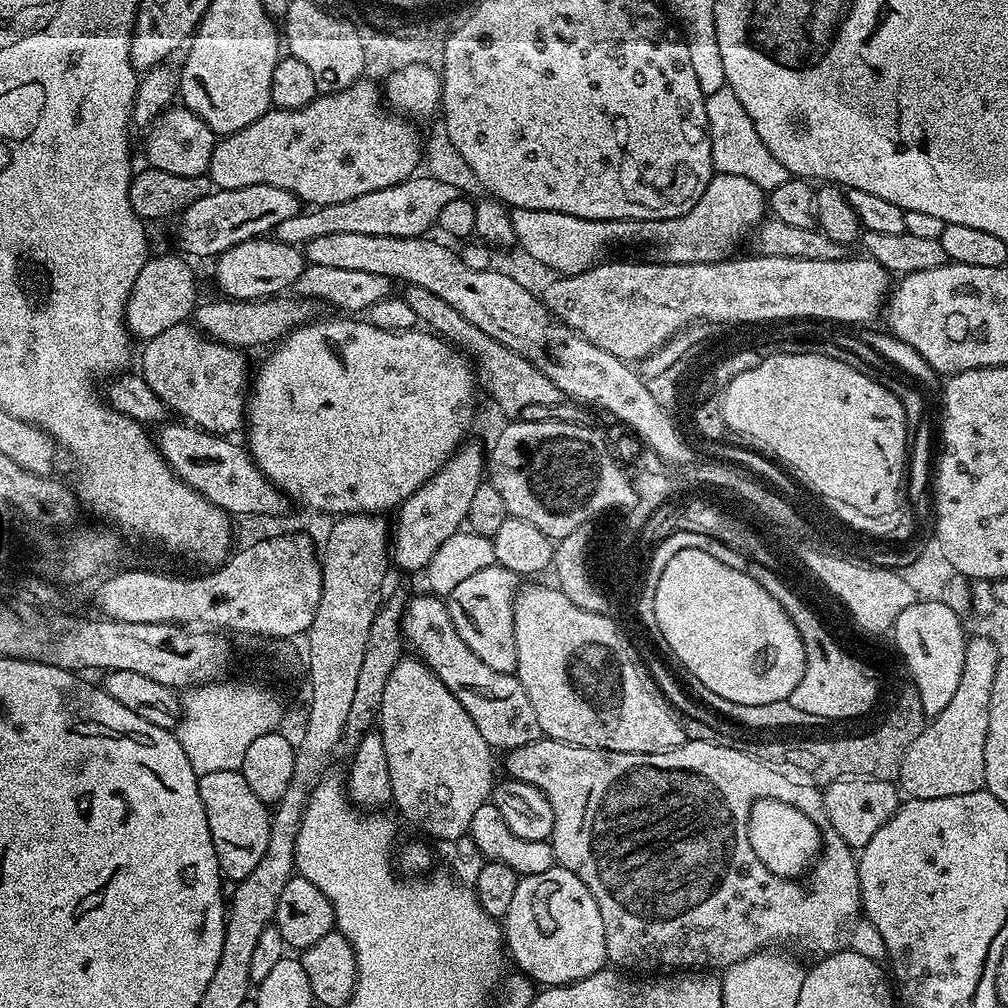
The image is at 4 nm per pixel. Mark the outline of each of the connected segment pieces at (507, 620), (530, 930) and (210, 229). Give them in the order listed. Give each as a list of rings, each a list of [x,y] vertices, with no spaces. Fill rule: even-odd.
[[[499,564],[478,570],[471,578],[454,586],[446,597],[450,622],[458,632],[458,638],[490,666],[490,670],[515,673],[516,647],[514,646],[514,622],[512,621],[512,601],[518,588],[518,577]]]
[[[559,866],[546,870],[546,874],[534,874],[520,879],[510,901],[508,915],[502,920],[506,948],[516,959],[521,973],[527,974],[537,985],[559,986],[572,984],[575,980],[586,978],[601,971],[608,960],[606,938],[602,926],[602,914],[594,894],[576,877],[573,872]]]
[[[268,183],[209,191],[182,211],[177,219],[181,251],[189,257],[215,258],[230,246],[271,233],[278,224],[301,210],[302,202],[294,194]]]

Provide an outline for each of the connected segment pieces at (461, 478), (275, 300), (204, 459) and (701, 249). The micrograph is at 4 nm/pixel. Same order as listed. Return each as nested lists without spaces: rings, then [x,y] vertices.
[[[461,443],[448,461],[415,494],[406,497],[399,505],[390,536],[390,560],[402,571],[423,573],[434,556],[434,550],[438,550],[446,538],[465,527],[474,493],[486,480],[485,449],[468,443]]]
[[[267,297],[263,300],[230,300],[199,303],[193,309],[192,322],[209,339],[233,348],[249,350],[252,346],[271,345],[295,328],[303,327],[317,315],[317,305],[308,298]]]
[[[168,422],[159,429],[158,447],[164,461],[172,467],[173,472],[185,480],[195,492],[202,494],[214,506],[218,506],[222,511],[236,516],[280,516],[287,510],[290,500],[285,493],[281,492],[263,472],[260,467],[252,461],[251,455],[243,447],[231,444],[231,439],[205,432],[202,428],[197,428],[187,422]]]
[[[716,172],[712,177],[712,181],[706,186],[706,190],[702,194],[702,198],[698,198],[698,202],[686,214],[675,216],[672,220],[591,220],[590,218],[578,218],[574,214],[562,214],[554,210],[526,210],[525,208],[514,208],[510,212],[510,221],[512,224],[512,235],[515,243],[520,243],[520,248],[532,260],[537,260],[544,268],[553,268],[556,274],[560,276],[573,276],[579,272],[584,272],[588,268],[594,268],[597,264],[605,259],[604,251],[607,250],[608,244],[656,244],[660,243],[661,261],[669,264],[712,264],[715,260],[727,260],[733,255],[732,252],[736,248],[736,242],[747,237],[749,233],[755,229],[756,225],[766,216],[766,192],[757,186],[754,182],[750,182],[750,178],[738,178],[738,174],[726,174],[725,172]]]

